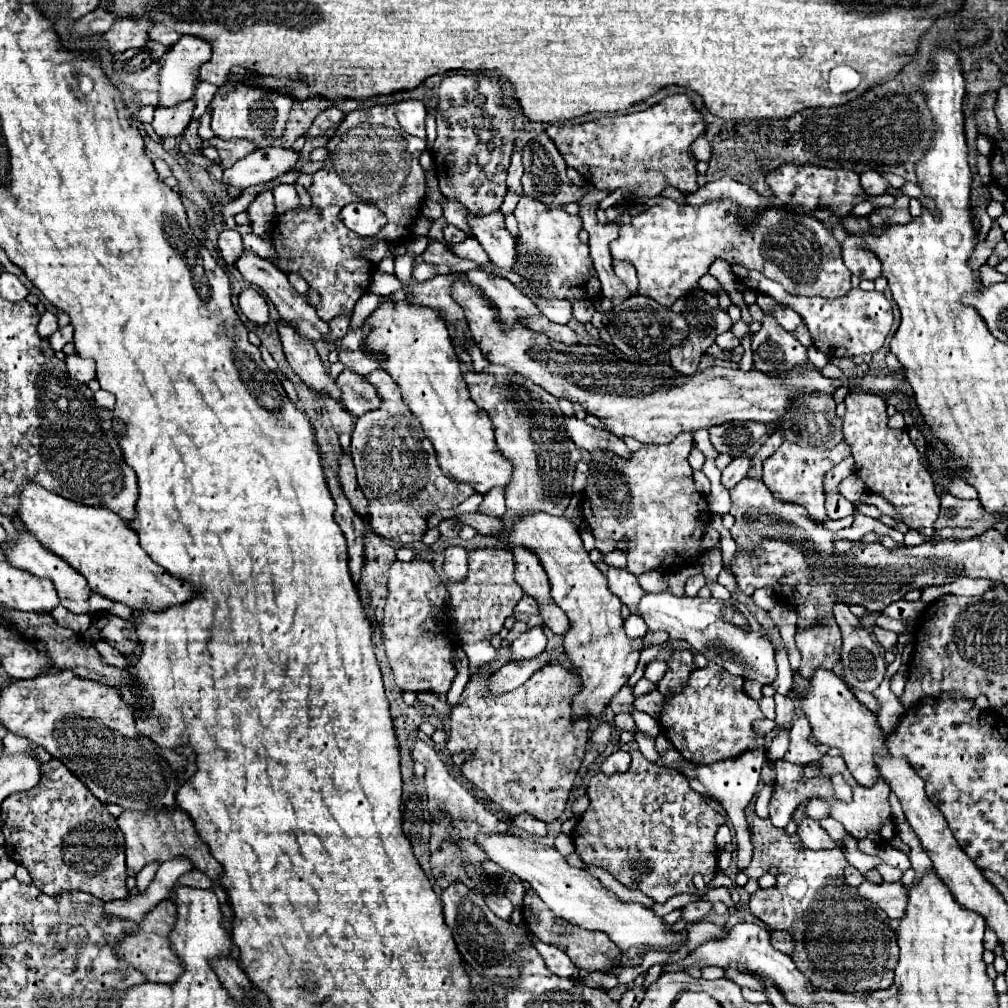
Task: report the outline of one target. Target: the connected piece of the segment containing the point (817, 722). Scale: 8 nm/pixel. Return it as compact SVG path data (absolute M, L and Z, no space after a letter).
M818 667L808 681L806 693L800 695L800 709L808 717L812 735L816 737L816 741L824 743L828 747L840 749L852 777L860 785L864 785L864 787L874 785L874 781L880 777L880 771L876 769L872 755L876 751L878 753L886 751L886 747L884 747L886 737L880 733L876 715L872 711L868 711L854 697L854 693L848 689L848 685L834 671Z

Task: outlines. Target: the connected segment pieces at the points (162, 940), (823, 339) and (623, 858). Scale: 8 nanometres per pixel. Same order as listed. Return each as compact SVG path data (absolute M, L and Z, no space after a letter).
M168 899L160 901L138 923L136 933L130 933L120 943L116 943L114 955L124 959L126 963L130 963L132 967L136 967L140 973L144 973L144 977L148 981L154 981L154 983L172 983L172 981L176 981L178 975L182 973L182 965L180 965L178 957L170 951L170 941L168 941L168 933L172 931L174 921L176 921L176 905Z
M738 263L732 265L732 271L744 287L764 293L764 295L770 295L778 305L794 309L806 323L816 349L820 349L828 357L854 357L854 355L874 353L882 347L882 341L890 333L892 319L894 319L892 305L886 299L886 295L880 291L852 289L850 293L846 293L844 297L838 297L838 299L796 297L796 295L788 295L780 283L768 279L760 271L750 271L746 267L740 267Z
M630 749L628 753L632 763L624 775L594 775L590 779L586 789L590 807L578 819L572 833L576 853L584 863L596 863L604 867L628 889L638 889L656 903L663 904L678 893L698 893L692 877L702 873L706 885L712 881L718 867L718 849L714 837L726 817L710 807L708 799L694 791L682 773L648 761L640 749Z

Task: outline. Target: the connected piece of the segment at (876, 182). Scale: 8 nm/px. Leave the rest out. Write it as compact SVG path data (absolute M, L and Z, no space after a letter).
M866 171L864 175L860 175L860 181L868 195L882 195L888 187L888 181L882 179L876 171Z

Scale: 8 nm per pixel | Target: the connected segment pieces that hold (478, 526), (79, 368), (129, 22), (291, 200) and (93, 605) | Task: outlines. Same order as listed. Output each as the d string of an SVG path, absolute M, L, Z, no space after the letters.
M464 513L460 517L460 521L472 525L482 535L494 535L502 527L502 521L500 519L488 517L488 515L482 515L482 513Z
M68 355L66 357L66 367L72 379L80 381L80 383L88 383L90 379L94 379L96 375L96 363L92 363L92 359L84 359L80 355Z
M116 19L116 23L112 25L110 31L106 31L100 39L108 45L108 53L110 55L118 55L124 53L126 49L132 47L144 47L148 41L148 19L136 21L136 19Z
M288 183L276 185L276 187L272 189L272 193L274 193L274 199L276 199L276 211L278 211L278 215L282 215L284 209L286 209L286 211L288 211L290 207L296 209L298 203L300 203L294 183L292 183L292 185L288 185Z
M92 593L92 595L88 597L88 605L90 605L90 611L100 613L100 611L108 611L108 609L110 609L110 605L112 605L112 601L110 601L110 599L106 599L106 597L102 597L102 595Z

